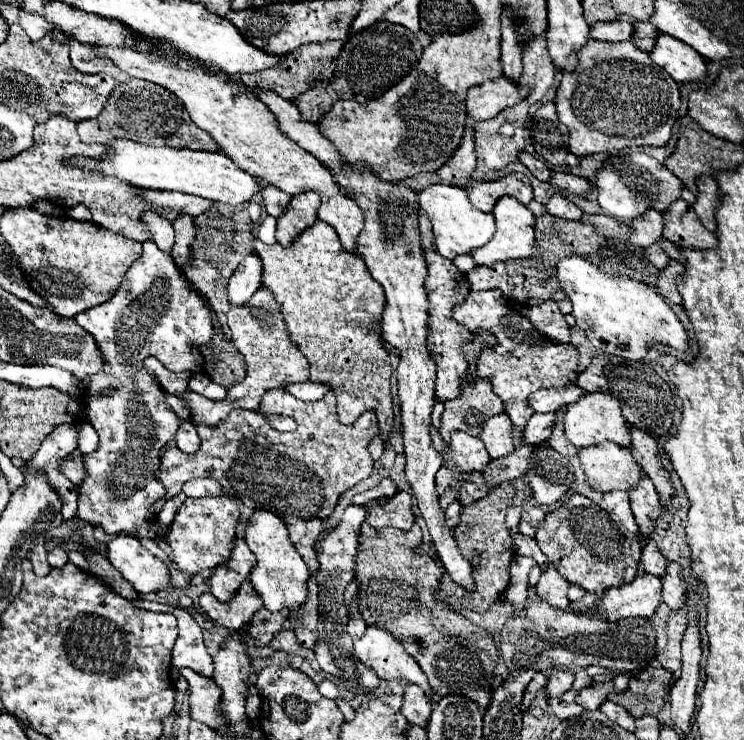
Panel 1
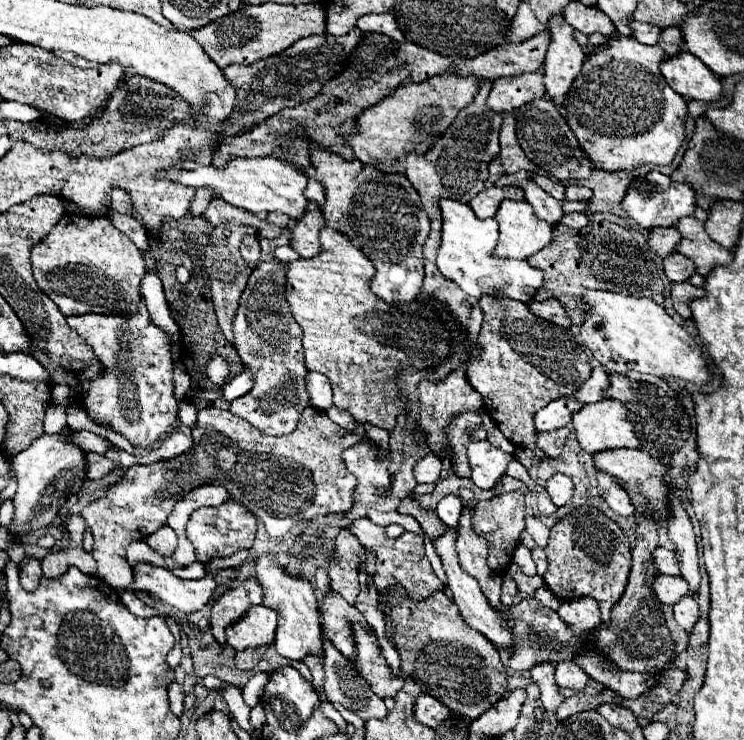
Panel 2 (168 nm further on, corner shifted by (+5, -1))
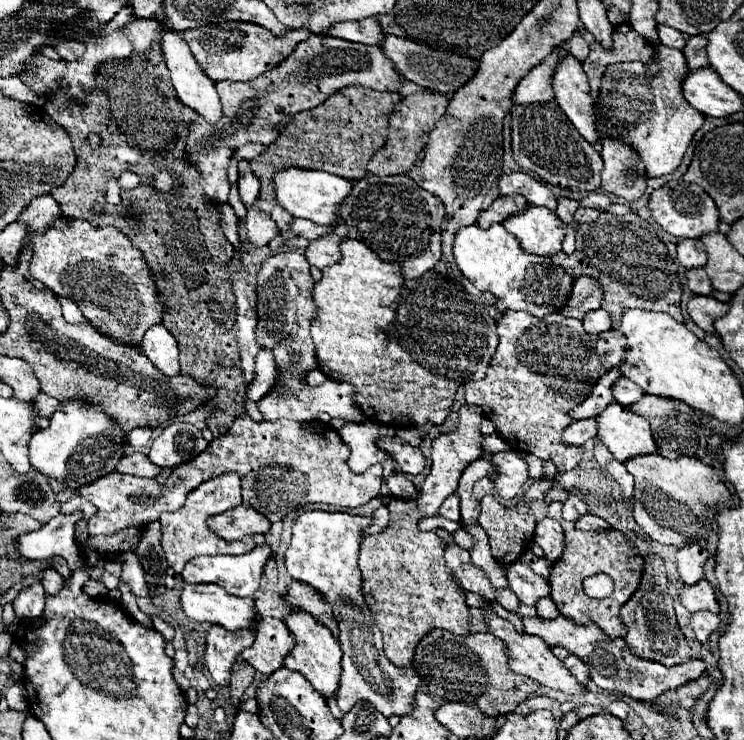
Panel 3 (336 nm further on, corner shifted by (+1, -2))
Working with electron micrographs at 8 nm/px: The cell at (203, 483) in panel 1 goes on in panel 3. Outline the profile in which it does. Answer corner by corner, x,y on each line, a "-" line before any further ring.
232,472
222,474
218,478
212,478
208,482
202,482
198,488
194,488
188,498
186,504
176,510
176,512
164,512
160,514
160,524
162,524
162,548
168,560
168,566
174,572
182,572
184,564
196,556
218,556
218,554
230,554
230,556
238,556
238,554
246,554
250,552
256,542
252,536
248,538
240,538
236,542
228,542
224,538
220,538
218,534
212,534
212,530
208,530
208,518
222,514
226,510
232,510
236,506
242,504
242,490
240,490
240,478

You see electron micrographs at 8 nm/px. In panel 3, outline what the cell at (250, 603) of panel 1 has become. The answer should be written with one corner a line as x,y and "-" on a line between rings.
262,618
252,648
242,652
242,658
264,676
270,676
284,666
284,658
294,646
288,626
278,618

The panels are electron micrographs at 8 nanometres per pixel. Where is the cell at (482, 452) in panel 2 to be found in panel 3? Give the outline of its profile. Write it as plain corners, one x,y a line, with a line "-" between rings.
496,452
492,454
492,462
498,468
498,474
492,476
494,486
498,488
498,496
504,500
514,500
524,494
524,484
530,478
528,464
518,452

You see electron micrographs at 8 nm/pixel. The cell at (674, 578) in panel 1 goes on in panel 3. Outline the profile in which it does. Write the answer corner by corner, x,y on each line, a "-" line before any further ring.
696,612
692,614
692,630
698,638
698,642
708,642
708,638
712,636
712,632
716,632
720,628
720,616
718,614
710,614
710,612

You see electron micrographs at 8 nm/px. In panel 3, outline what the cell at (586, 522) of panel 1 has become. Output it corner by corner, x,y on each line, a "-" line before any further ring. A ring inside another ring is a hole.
568,530
566,532
566,550
558,562
554,562
550,572
550,588
552,600
562,616
574,620
576,624
590,624
594,622
604,630
608,638
624,638
628,628
620,622
620,608
632,594
638,590
640,578
644,570
644,558
640,556
636,544
628,540
622,532
604,530
604,532
584,532
584,530
-
598,572
608,574
614,580
614,592
610,598
590,600
582,592
582,582
588,576

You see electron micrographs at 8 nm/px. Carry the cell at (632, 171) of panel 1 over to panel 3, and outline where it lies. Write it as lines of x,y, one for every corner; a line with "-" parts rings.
682,180
680,182
668,182
666,186
658,188
652,192
650,204
648,204
652,218
672,236
676,238
692,238
698,240
704,234
716,232
718,230
718,222
720,222
720,214
718,214
718,206
714,204
714,200
696,184
688,184

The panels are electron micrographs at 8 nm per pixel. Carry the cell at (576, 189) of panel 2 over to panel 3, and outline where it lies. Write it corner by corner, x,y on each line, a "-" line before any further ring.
592,192
592,194
588,194
580,204
582,204
582,206
594,206
596,210
606,212
606,210
612,206
612,200
610,200
606,194
602,194
602,192

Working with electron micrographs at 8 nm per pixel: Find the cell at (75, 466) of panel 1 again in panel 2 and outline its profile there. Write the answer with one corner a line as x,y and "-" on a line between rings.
86,453
86,477
88,479
102,479
108,475
116,465
98,453

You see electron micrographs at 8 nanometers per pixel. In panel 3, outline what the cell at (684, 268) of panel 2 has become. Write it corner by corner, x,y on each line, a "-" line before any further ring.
704,268
688,270
686,278
688,278
688,288
690,288
694,294
708,296
708,294
712,294
712,292
714,292
712,282
710,282
710,278
708,278
708,274
706,274
706,270
704,270

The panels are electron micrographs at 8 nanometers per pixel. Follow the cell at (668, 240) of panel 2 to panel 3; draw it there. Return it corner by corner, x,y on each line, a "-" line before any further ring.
680,240
678,242
678,260
686,268
704,268
708,262
708,254
700,240

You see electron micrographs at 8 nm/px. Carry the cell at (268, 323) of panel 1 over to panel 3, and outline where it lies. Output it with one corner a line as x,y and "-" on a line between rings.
284,252
270,256
258,272
258,328
256,340
262,348
274,352
278,364
278,382
274,388
258,402
260,412
266,420
286,418
294,422
312,422
320,412
330,414
330,418
364,422
362,410
354,400
354,386
327,378
321,386
306,386
302,382
304,374
316,368
316,352
310,338
310,324
316,318
318,310
312,304
312,286
310,264
300,252

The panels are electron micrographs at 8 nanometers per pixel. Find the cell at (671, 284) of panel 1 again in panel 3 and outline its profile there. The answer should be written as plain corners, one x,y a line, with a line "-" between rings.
694,296
688,302
688,314
694,320
694,324
698,324
704,332
716,334
714,330
714,322
716,318
722,318
728,312
728,304
718,302
712,296

